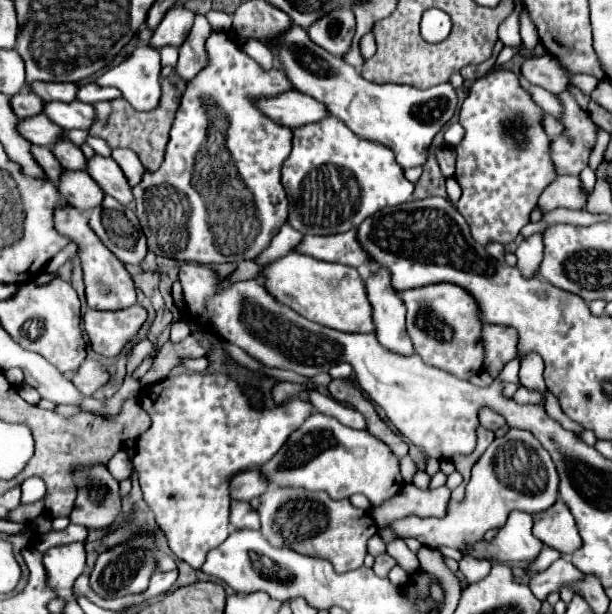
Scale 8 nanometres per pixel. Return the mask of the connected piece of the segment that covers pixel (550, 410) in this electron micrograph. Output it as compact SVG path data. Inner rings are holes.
M547 389L545 391L547 393L547 397L545 397L545 403L543 403L543 407L545 407L546 413L556 421L558 421L563 428L573 431L575 433L580 433L584 429L578 423L572 421L568 418L559 407L559 401L557 401L557 397Z

